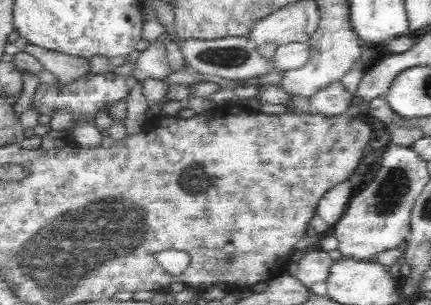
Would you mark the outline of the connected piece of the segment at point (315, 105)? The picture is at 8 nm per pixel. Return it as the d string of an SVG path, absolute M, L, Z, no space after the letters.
M341 81L320 89L310 99L310 112L324 116L340 116L351 105L352 96Z

